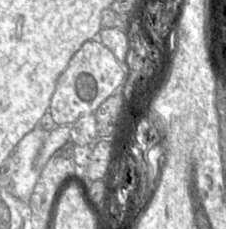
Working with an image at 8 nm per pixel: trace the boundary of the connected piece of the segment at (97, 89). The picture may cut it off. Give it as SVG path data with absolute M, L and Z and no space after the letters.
M86 41L73 55L56 82L49 106L49 112L56 125L73 125L82 116L94 114L114 93L123 78L124 71L111 51L100 41Z

